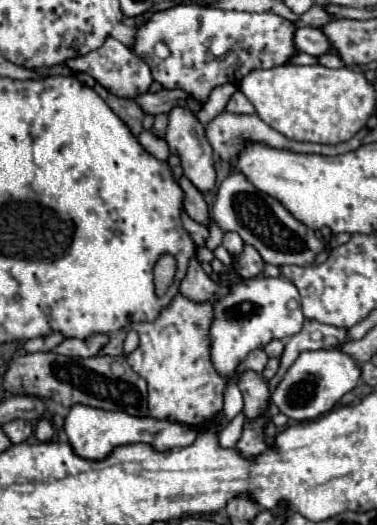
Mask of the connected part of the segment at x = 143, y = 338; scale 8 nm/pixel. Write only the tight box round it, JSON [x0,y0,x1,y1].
[102,293,226,427]

